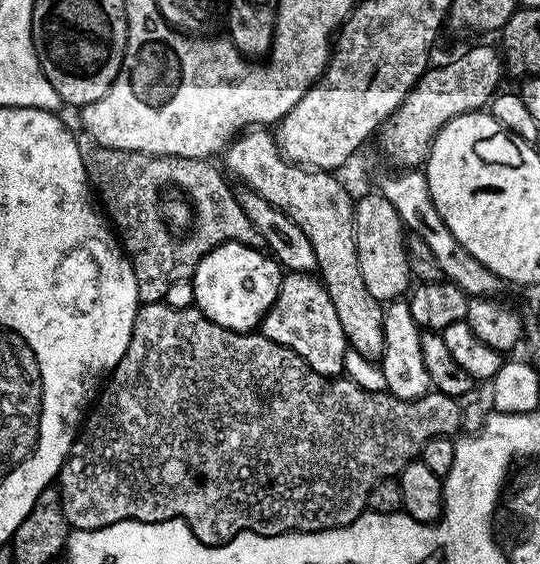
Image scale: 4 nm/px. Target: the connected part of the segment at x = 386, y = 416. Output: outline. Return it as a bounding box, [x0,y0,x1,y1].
[59,308,462,546]

